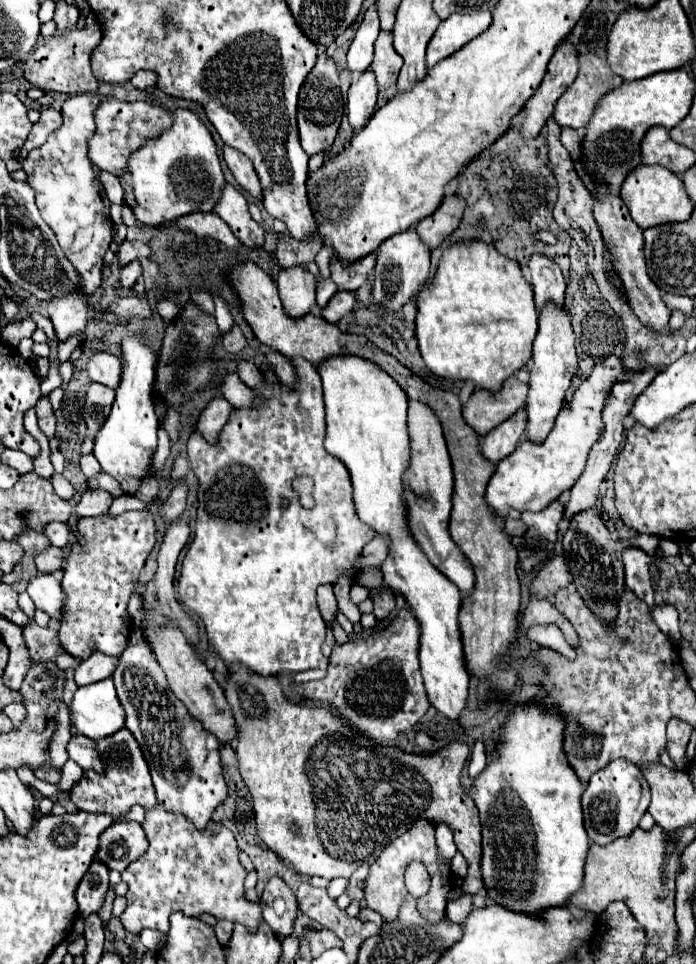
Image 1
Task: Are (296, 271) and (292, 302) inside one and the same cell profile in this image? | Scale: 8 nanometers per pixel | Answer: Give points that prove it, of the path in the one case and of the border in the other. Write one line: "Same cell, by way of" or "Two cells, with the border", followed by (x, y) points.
Same cell, by way of (294, 299)

